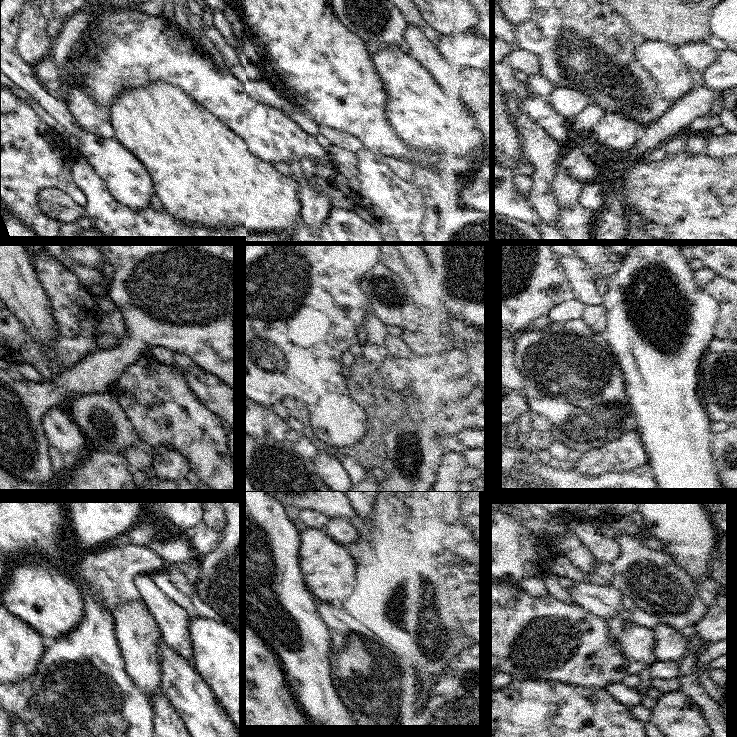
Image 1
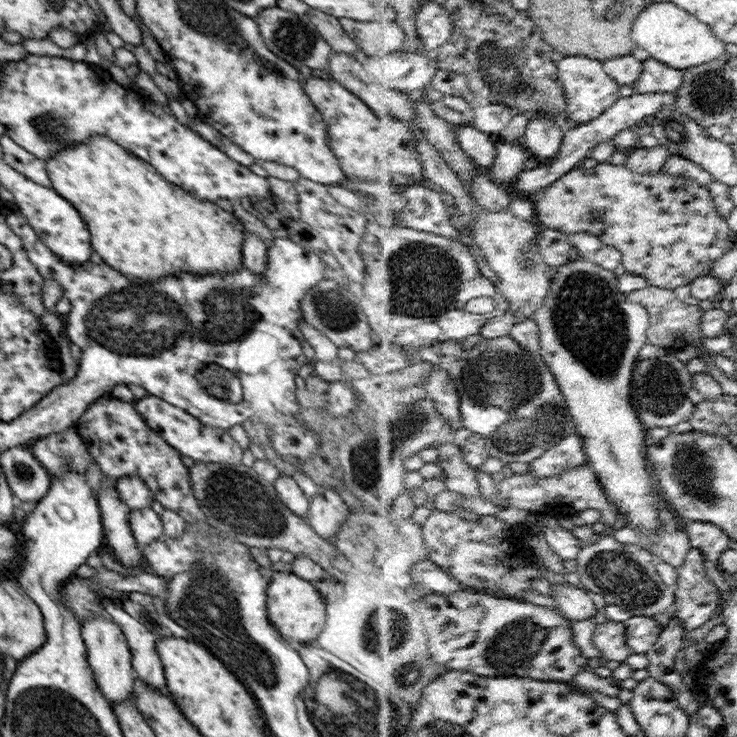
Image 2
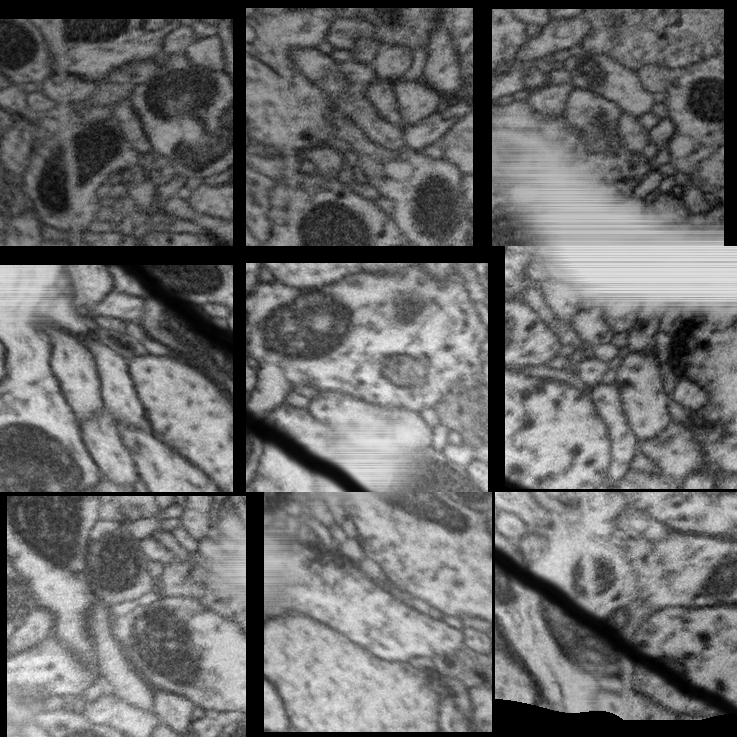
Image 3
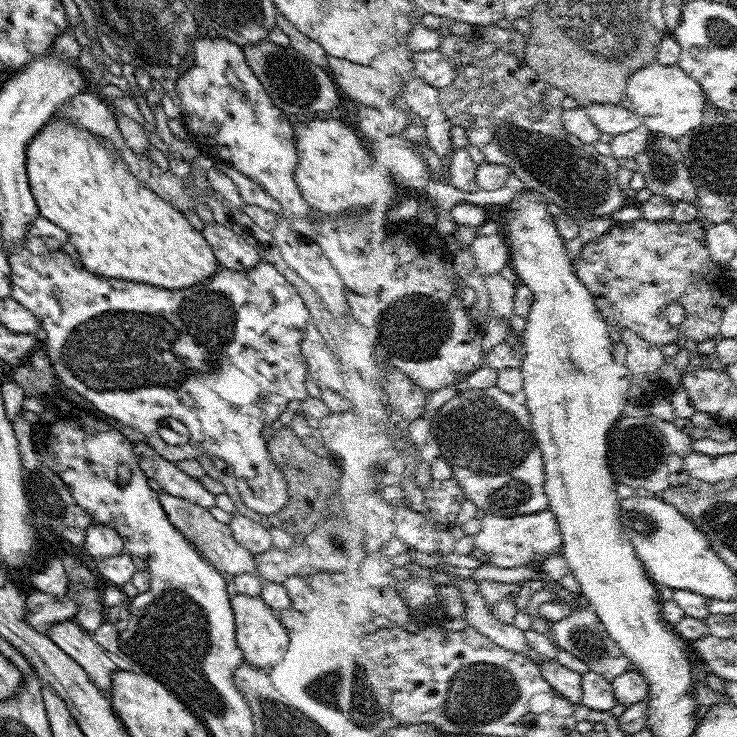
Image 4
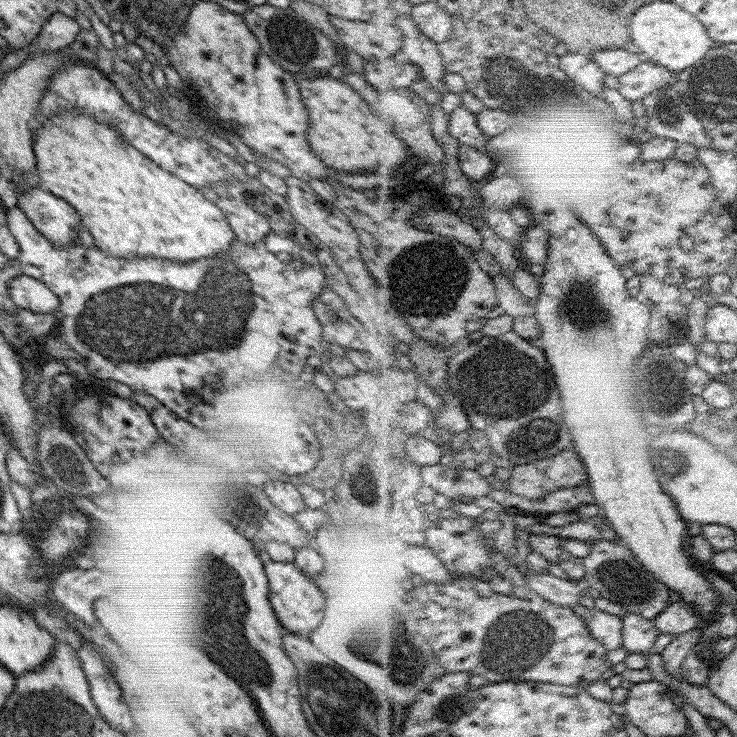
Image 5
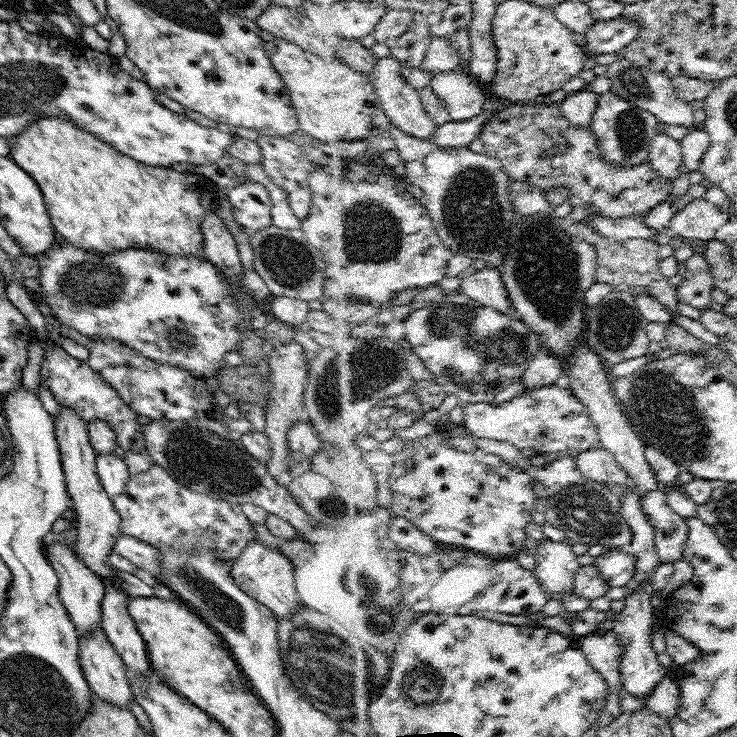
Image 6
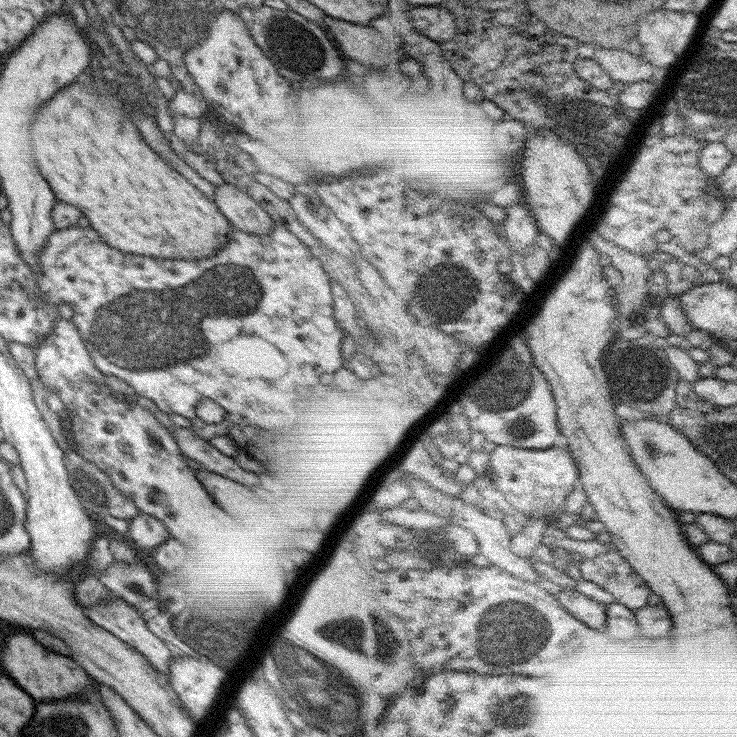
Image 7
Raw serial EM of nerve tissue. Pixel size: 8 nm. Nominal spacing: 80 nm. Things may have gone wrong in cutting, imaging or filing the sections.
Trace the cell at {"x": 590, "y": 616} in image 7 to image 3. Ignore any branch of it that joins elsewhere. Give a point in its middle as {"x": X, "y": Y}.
{"x": 592, "y": 325}

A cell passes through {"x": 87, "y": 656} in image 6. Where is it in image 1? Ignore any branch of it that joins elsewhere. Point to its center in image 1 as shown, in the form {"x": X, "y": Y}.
{"x": 170, "y": 730}

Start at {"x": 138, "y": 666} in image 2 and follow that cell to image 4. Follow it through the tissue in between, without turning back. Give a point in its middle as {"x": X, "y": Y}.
{"x": 71, "y": 638}

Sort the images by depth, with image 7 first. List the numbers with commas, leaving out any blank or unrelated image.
7, 4, 5, 1, 2, 3, 6

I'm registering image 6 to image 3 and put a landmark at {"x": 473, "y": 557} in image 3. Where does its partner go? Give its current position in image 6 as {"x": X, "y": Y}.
{"x": 236, "y": 64}

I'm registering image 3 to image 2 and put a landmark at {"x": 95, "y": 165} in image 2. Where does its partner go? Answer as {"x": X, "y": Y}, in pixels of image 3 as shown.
{"x": 282, "y": 632}

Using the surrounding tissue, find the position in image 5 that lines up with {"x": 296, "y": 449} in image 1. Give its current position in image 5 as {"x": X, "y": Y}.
{"x": 253, "y": 475}

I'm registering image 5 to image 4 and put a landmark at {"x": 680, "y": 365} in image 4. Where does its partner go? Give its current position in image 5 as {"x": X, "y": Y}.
{"x": 696, "y": 299}

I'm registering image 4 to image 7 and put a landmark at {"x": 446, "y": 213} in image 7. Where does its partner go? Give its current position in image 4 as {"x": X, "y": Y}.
{"x": 422, "y": 252}

